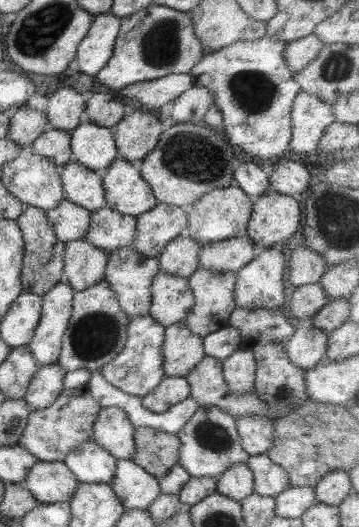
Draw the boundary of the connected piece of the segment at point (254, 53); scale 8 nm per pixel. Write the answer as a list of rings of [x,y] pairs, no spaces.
[[[265,36],[259,38],[259,40],[247,41],[247,40],[238,40],[237,42],[233,42],[233,44],[227,45],[226,47],[220,48],[216,51],[205,52],[205,54],[201,57],[198,64],[195,64],[195,67],[191,68],[190,75],[193,77],[193,82],[195,87],[205,88],[214,99],[214,105],[219,113],[222,116],[221,130],[227,134],[227,140],[229,140],[229,144],[233,144],[233,146],[239,146],[245,154],[249,154],[249,156],[257,156],[257,158],[273,158],[273,156],[279,156],[279,154],[283,154],[283,152],[287,152],[289,147],[289,142],[291,140],[291,123],[290,123],[290,111],[293,100],[295,96],[299,94],[300,89],[299,85],[297,85],[293,78],[293,74],[285,65],[285,61],[283,61],[283,49],[286,47],[286,43],[282,40],[273,40],[272,38],[267,38]]]

